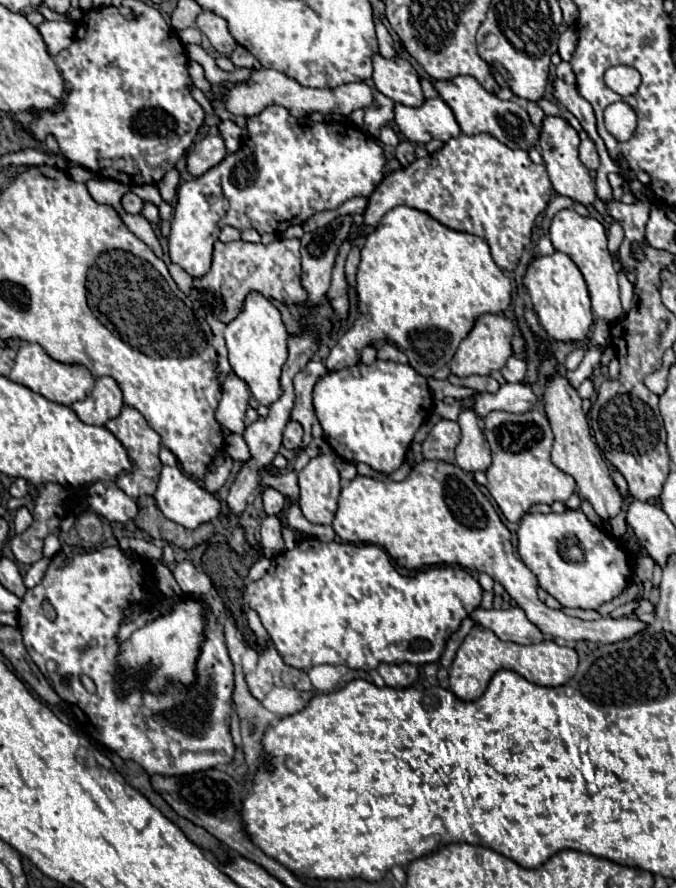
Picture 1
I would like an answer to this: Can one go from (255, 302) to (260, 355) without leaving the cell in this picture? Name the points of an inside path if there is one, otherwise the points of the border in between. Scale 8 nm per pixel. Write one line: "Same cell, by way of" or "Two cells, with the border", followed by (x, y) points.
Same cell, by way of (256, 336)

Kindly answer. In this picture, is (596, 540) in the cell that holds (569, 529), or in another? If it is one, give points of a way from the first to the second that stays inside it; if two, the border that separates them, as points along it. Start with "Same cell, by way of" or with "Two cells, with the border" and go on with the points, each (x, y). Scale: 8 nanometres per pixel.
Same cell, by way of (585, 532)

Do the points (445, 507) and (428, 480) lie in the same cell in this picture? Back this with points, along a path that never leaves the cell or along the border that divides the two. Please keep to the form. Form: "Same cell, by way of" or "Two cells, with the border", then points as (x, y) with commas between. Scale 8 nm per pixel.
Same cell, by way of (437, 495)

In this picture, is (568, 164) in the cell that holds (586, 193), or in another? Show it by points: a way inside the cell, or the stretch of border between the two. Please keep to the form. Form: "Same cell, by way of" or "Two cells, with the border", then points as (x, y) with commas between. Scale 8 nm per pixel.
Same cell, by way of (585, 192)

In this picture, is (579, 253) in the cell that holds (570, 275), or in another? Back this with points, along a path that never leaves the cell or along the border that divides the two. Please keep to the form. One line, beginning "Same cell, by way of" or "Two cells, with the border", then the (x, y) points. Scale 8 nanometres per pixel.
Two cells, with the border (555, 250), (568, 255), (582, 272), (590, 294), (592, 311), (596, 317)

